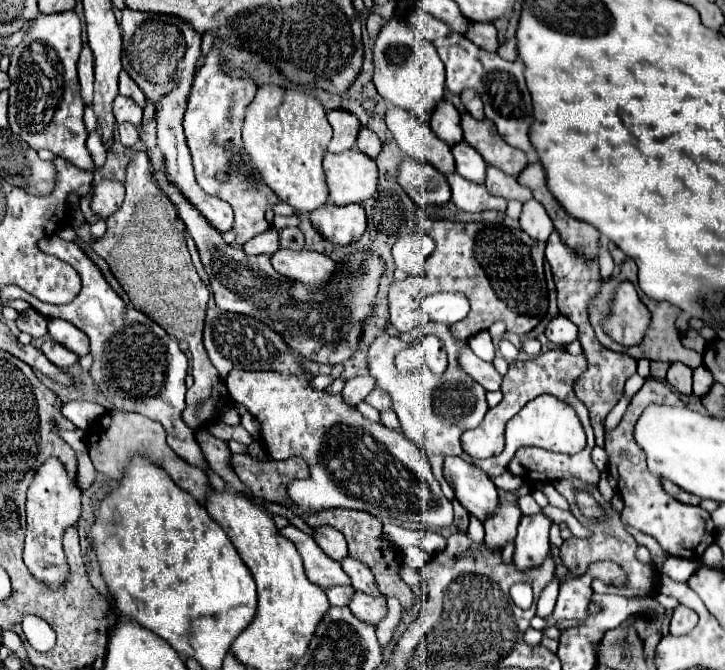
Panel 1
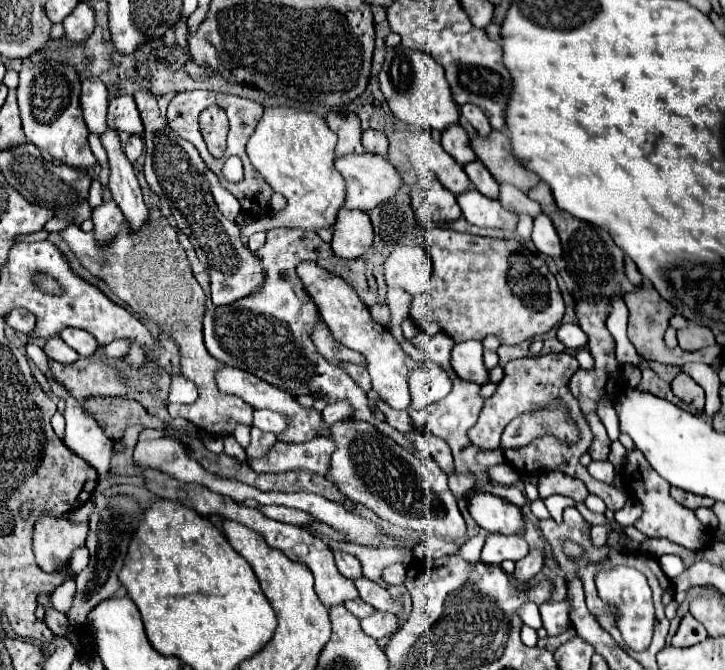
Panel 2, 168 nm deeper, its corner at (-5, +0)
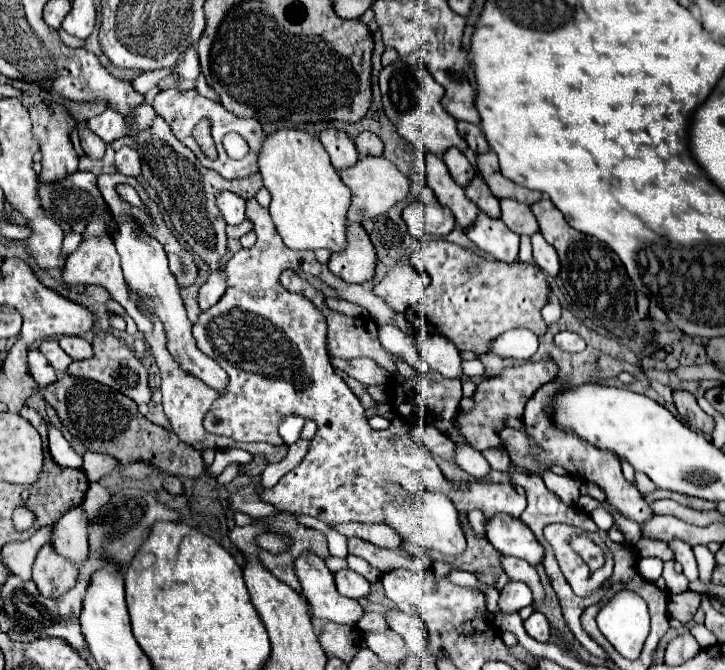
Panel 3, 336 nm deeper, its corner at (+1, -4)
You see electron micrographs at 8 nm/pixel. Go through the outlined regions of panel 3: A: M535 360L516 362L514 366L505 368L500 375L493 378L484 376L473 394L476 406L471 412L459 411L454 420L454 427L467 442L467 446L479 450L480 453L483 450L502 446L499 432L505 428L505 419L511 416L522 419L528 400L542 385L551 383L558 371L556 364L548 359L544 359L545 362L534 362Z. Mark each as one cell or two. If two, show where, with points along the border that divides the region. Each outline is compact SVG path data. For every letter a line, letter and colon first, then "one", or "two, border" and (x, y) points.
A: one

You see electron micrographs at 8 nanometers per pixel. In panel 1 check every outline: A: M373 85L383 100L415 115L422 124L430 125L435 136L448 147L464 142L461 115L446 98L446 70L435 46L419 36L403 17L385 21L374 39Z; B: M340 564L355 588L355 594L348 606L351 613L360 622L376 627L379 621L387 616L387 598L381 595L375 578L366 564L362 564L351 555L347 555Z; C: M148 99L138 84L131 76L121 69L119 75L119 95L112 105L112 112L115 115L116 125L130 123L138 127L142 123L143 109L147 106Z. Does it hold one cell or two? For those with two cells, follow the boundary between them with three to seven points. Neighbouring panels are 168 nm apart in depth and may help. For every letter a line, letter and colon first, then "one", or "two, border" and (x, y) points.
A: two, border (445, 98), (432, 111), (430, 124)
B: two, border (355, 591), (358, 590), (374, 596), (380, 595)
C: two, border (119, 95), (122, 94), (130, 97), (142, 109)

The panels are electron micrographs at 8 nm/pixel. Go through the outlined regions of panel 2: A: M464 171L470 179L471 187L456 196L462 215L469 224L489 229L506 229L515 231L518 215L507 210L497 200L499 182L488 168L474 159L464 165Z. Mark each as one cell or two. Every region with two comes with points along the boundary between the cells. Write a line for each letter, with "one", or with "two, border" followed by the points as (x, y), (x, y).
A: two, border (471, 187), (484, 194), (496, 199)

